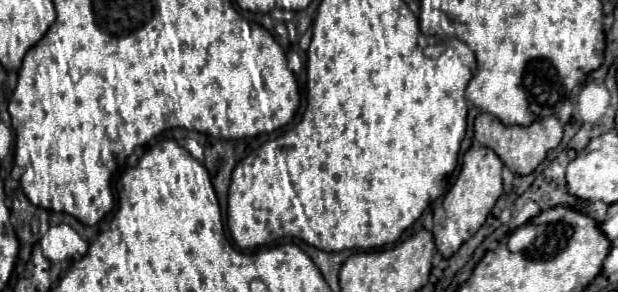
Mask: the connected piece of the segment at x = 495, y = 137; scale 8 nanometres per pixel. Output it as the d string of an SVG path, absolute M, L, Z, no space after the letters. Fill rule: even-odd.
M481 112L475 118L475 140L483 146L489 146L497 152L497 156L503 160L505 166L511 168L515 174L531 174L547 156L549 150L553 150L563 138L563 124L557 116L547 116L535 120L531 126L507 126L501 120L497 120L493 114Z

